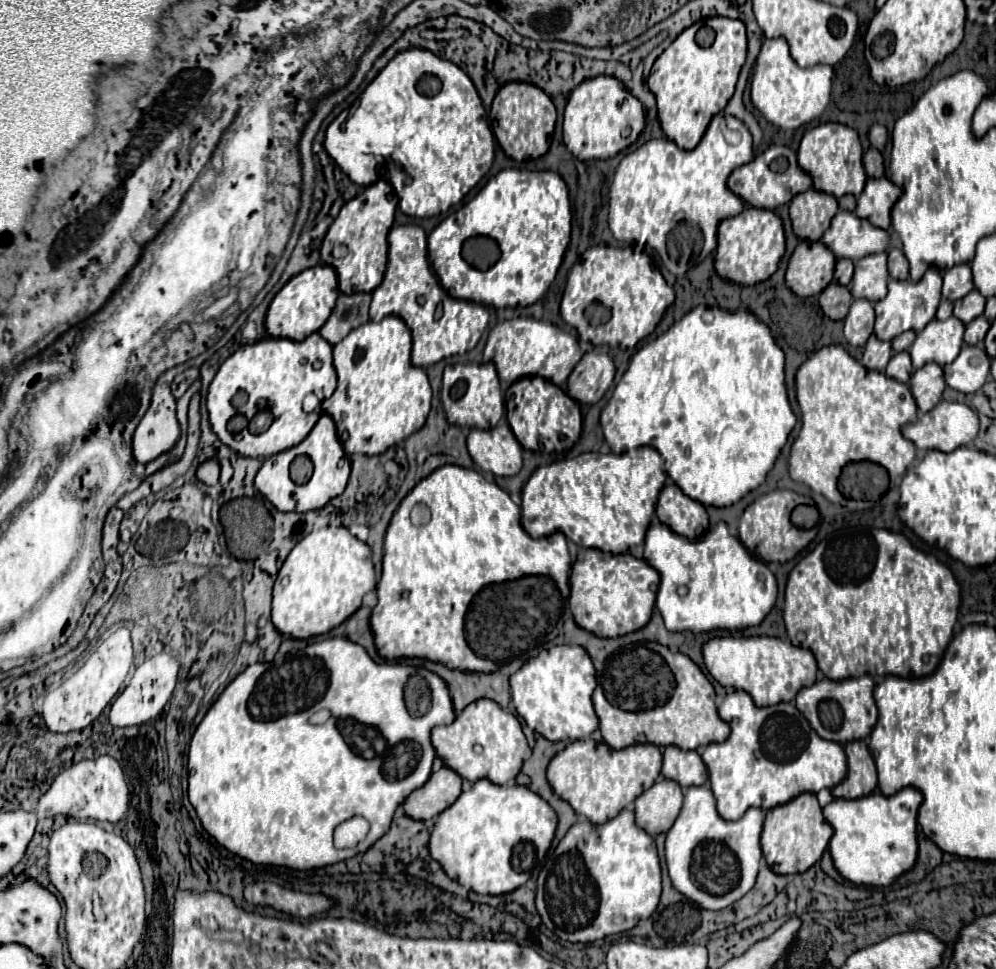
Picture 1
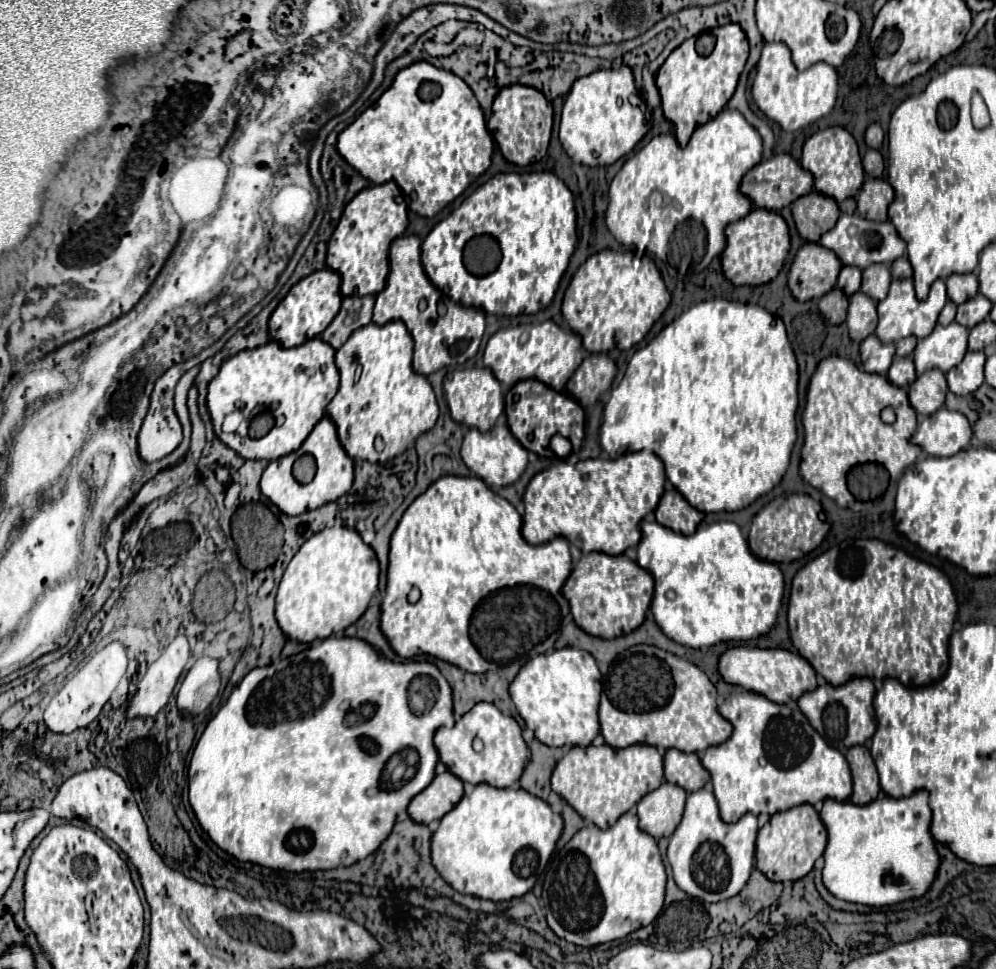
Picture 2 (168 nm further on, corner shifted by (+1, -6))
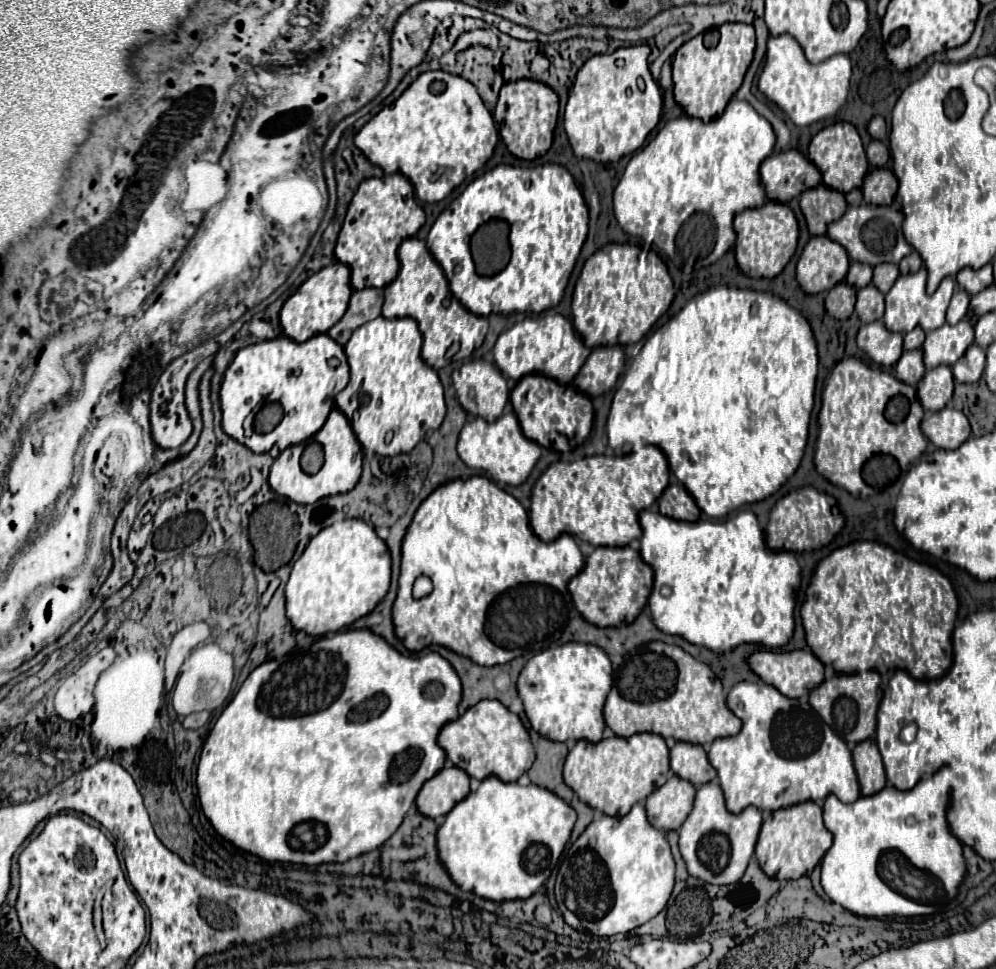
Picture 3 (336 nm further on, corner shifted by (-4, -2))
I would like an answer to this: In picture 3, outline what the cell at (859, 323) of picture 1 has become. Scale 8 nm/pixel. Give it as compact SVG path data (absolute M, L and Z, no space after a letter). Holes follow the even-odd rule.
M871 283L865 289L859 289L855 313L861 319L861 323L879 321L883 317L883 293Z

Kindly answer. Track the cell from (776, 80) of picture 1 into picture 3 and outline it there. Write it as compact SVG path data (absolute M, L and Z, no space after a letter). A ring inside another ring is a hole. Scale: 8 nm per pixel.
M785 33L771 37L767 43L765 65L759 75L759 91L769 101L777 103L795 125L805 127L837 113L837 109L847 99L849 79L851 79L851 61L847 55L833 55L827 61L813 65L805 59L799 43Z

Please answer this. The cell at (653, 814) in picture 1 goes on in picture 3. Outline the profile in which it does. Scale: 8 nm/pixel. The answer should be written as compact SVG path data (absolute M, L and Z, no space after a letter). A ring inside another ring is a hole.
M673 775L663 787L655 789L645 803L649 823L659 831L675 831L691 813L695 799L695 787Z

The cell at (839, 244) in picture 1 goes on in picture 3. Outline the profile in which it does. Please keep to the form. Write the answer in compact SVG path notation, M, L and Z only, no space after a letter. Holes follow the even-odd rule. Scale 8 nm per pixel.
M859 205L859 207L849 207L839 221L829 223L827 237L843 245L853 261L861 261L867 265L899 263L905 255L911 253L911 245L905 241L901 231L901 223L903 215L895 207Z

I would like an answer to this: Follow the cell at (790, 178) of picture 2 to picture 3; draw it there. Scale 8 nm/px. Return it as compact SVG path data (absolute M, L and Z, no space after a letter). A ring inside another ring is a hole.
M795 149L769 155L759 169L761 183L767 199L787 203L803 191L821 183L819 169L801 152Z

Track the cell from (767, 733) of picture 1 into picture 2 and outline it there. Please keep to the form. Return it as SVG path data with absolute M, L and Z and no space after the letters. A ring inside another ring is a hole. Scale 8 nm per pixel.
M736 691L718 711L734 725L734 733L728 741L708 747L702 765L712 777L720 817L726 823L736 823L748 811L774 815L802 803L850 799L852 777L846 757L820 737L798 707L772 703L754 691Z

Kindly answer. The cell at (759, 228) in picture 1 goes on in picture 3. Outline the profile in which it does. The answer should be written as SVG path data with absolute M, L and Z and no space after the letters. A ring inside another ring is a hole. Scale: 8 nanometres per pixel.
M767 201L763 207L747 209L735 217L735 257L739 269L749 277L777 277L797 247L799 227L793 211L783 203Z

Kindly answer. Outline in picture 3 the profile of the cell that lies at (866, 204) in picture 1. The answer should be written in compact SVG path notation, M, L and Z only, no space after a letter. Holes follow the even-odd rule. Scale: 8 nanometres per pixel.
M873 169L863 183L863 197L869 205L891 205L897 193L897 179L889 169Z

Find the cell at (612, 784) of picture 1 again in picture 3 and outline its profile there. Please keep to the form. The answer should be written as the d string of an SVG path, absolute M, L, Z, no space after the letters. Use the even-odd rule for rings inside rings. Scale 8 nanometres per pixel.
M637 733L629 739L611 737L599 743L577 741L563 767L565 785L571 787L589 807L611 817L623 817L635 803L641 803L659 789L671 775L669 749L665 739L655 733Z

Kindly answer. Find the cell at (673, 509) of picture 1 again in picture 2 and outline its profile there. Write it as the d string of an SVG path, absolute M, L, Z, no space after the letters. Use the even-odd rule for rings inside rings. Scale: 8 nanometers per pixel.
M676 489L664 491L654 513L660 525L676 529L678 533L694 533L702 523L702 513L692 509L692 505L688 505L688 501Z

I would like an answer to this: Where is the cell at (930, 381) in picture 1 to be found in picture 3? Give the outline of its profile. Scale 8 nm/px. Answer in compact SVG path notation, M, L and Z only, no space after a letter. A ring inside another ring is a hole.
M939 365L925 373L917 385L917 397L925 411L943 409L953 395L953 375L947 365Z

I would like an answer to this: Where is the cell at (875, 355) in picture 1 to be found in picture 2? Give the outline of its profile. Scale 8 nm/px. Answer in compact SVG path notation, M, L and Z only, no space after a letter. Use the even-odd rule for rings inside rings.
M868 335L860 343L860 355L862 355L862 365L868 373L876 375L886 375L892 359L894 359L894 343L882 343L876 335Z

